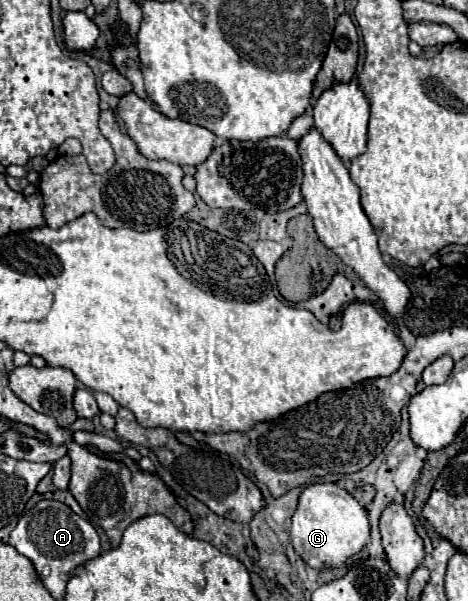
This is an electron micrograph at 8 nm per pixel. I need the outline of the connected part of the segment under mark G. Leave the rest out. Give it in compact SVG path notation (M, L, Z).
M312 484L308 486L298 500L298 508L292 516L292 526L290 526L290 540L296 550L296 554L314 570L330 570L344 566L346 560L354 554L358 554L368 542L370 542L370 524L368 524L368 512L366 508L350 496L342 486L338 484Z

